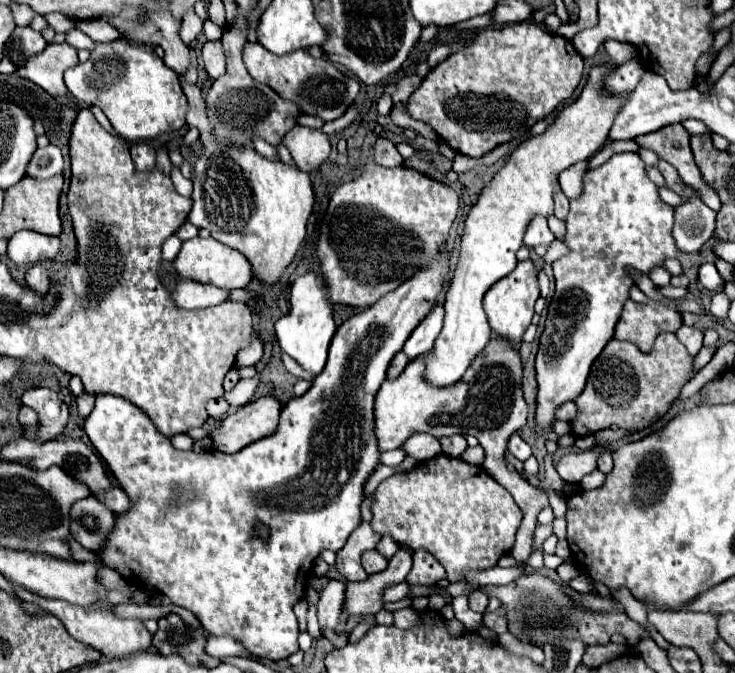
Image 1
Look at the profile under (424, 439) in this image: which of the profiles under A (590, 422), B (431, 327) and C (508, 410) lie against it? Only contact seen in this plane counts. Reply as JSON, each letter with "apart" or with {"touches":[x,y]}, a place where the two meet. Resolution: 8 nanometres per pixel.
{"A":"apart","B":"apart","C":{"touches":[419,432]}}

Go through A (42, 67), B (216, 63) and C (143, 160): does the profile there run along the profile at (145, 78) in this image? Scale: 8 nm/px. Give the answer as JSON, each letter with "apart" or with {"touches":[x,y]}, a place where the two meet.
{"A":{"touches":[63,76]},"B":"apart","C":{"touches":[142,140]}}

